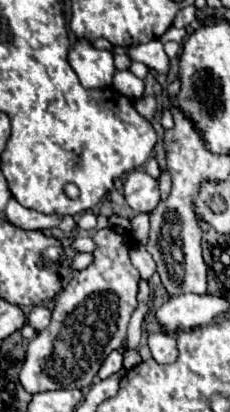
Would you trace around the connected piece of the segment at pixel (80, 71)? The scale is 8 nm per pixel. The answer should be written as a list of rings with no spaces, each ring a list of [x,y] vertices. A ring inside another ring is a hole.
[[[77,40],[69,50],[69,64],[85,88],[111,88],[115,74],[111,50],[95,50],[91,42]]]

